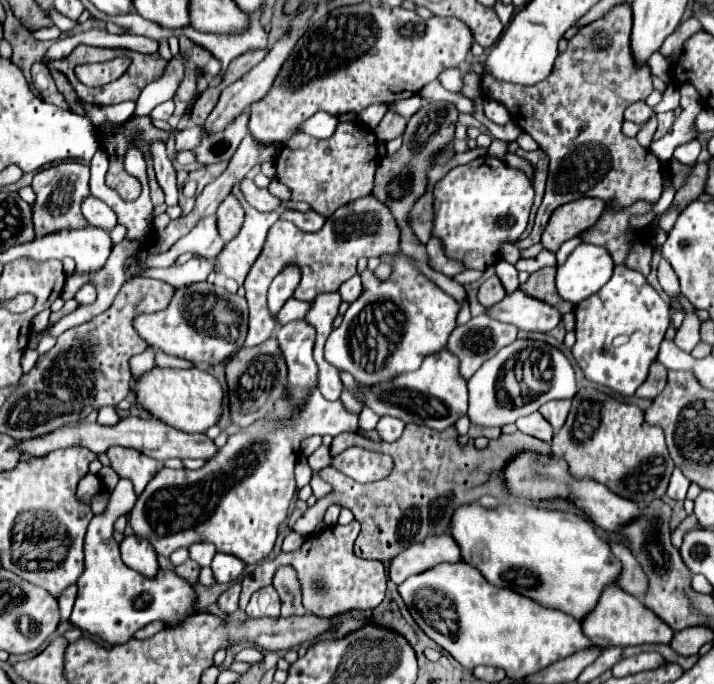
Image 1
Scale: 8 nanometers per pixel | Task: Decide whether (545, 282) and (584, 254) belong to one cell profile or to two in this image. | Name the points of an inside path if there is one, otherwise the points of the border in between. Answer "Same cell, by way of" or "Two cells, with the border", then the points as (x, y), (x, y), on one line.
Two cells, with the border (556, 266), (556, 286), (558, 294), (565, 301), (569, 301), (571, 303), (576, 304)

